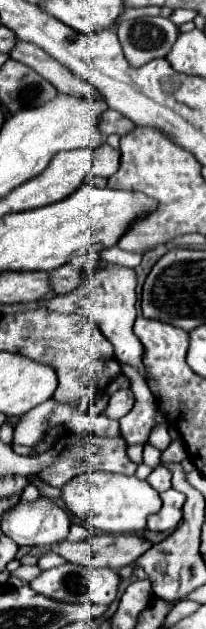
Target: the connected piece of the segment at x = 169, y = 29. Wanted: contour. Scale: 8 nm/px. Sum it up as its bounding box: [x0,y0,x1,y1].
[116,17,180,67]

